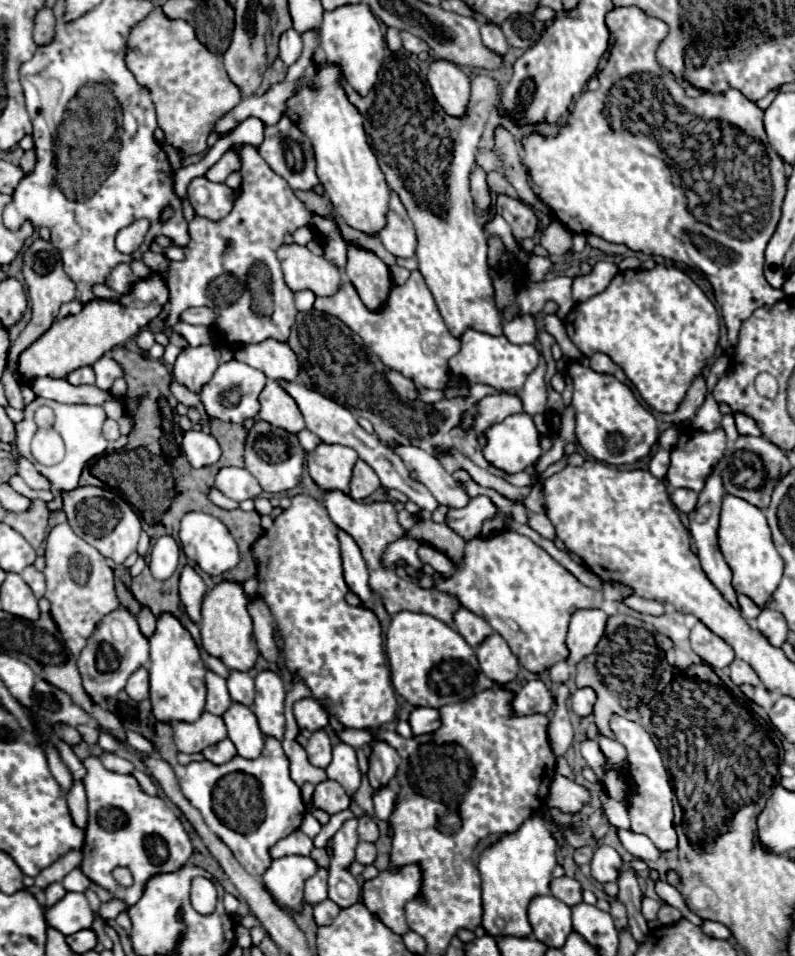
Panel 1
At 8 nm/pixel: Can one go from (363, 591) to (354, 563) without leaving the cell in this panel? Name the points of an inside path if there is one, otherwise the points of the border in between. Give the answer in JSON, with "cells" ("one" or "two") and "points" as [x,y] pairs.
{"cells":"one","points":[[361,576]]}

